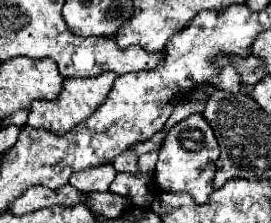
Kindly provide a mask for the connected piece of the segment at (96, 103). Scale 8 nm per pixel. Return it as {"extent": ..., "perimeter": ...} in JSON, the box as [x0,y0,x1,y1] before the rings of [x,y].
{"extent":[27,72,115,134],"perimeter":[[[103,72],[95,78],[65,78],[63,90],[61,90],[59,98],[55,98],[55,102],[33,102],[31,104],[27,126],[43,128],[43,130],[49,130],[55,134],[67,134],[77,124],[87,120],[103,104],[103,100],[107,98],[107,94],[113,86],[113,80],[115,80],[115,74],[111,74],[111,72]]]}

